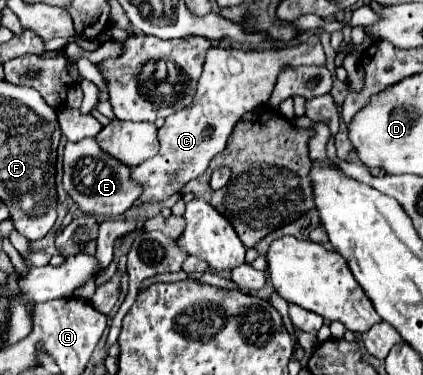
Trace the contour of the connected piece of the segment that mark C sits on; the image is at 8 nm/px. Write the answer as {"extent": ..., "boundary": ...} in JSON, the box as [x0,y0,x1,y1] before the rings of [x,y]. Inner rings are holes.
{"extent":[132,36,326,206],"boundary":[[[310,36],[304,44],[278,50],[224,50],[216,46],[210,48],[192,106],[166,118],[164,126],[158,130],[160,152],[132,170],[134,180],[144,186],[144,192],[136,206],[166,200],[186,182],[204,174],[210,160],[226,148],[226,140],[232,134],[234,124],[246,112],[252,112],[256,106],[268,102],[282,70],[298,68],[304,64],[324,66],[324,60],[326,58],[318,36]]]}

